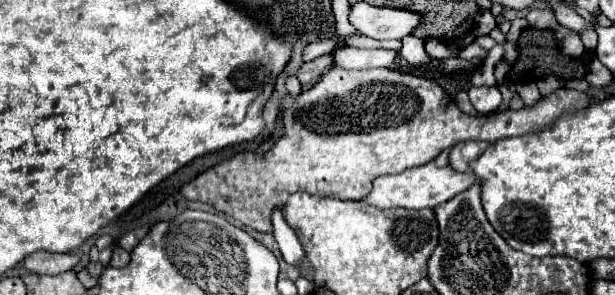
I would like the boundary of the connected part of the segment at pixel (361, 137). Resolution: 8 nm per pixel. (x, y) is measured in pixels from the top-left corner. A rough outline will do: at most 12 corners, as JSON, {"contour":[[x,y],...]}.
{"contour":[[328,71],[282,99],[282,137],[182,195],[248,227],[296,193],[356,197],[460,141],[590,105],[462,113],[430,79]]}

